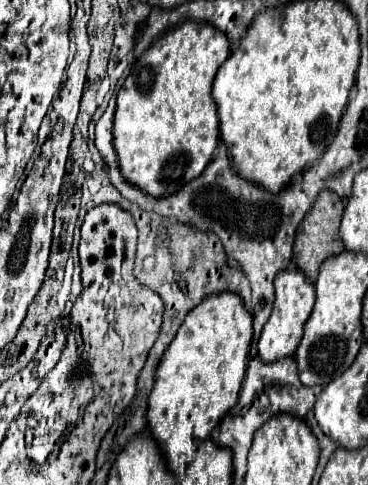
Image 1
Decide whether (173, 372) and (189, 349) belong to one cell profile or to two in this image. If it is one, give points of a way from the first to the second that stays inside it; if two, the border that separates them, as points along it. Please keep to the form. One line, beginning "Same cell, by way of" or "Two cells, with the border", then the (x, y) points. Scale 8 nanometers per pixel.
Same cell, by way of (172, 368)

